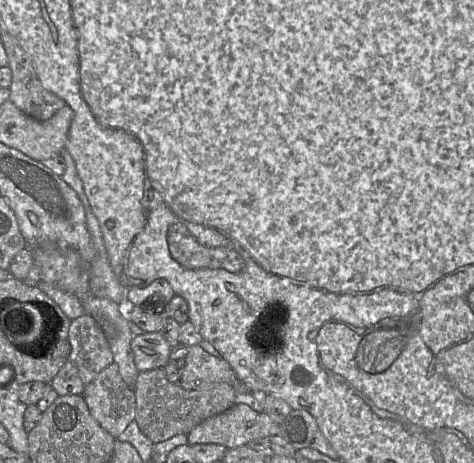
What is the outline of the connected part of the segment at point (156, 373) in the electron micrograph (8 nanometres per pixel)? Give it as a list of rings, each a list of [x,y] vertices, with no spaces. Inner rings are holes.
[[[163,368],[139,372],[133,389],[136,397],[135,421],[140,431],[154,444],[178,434],[187,435],[206,419],[231,408],[237,394],[233,386],[224,382],[202,385],[193,390],[184,389],[169,381]]]

